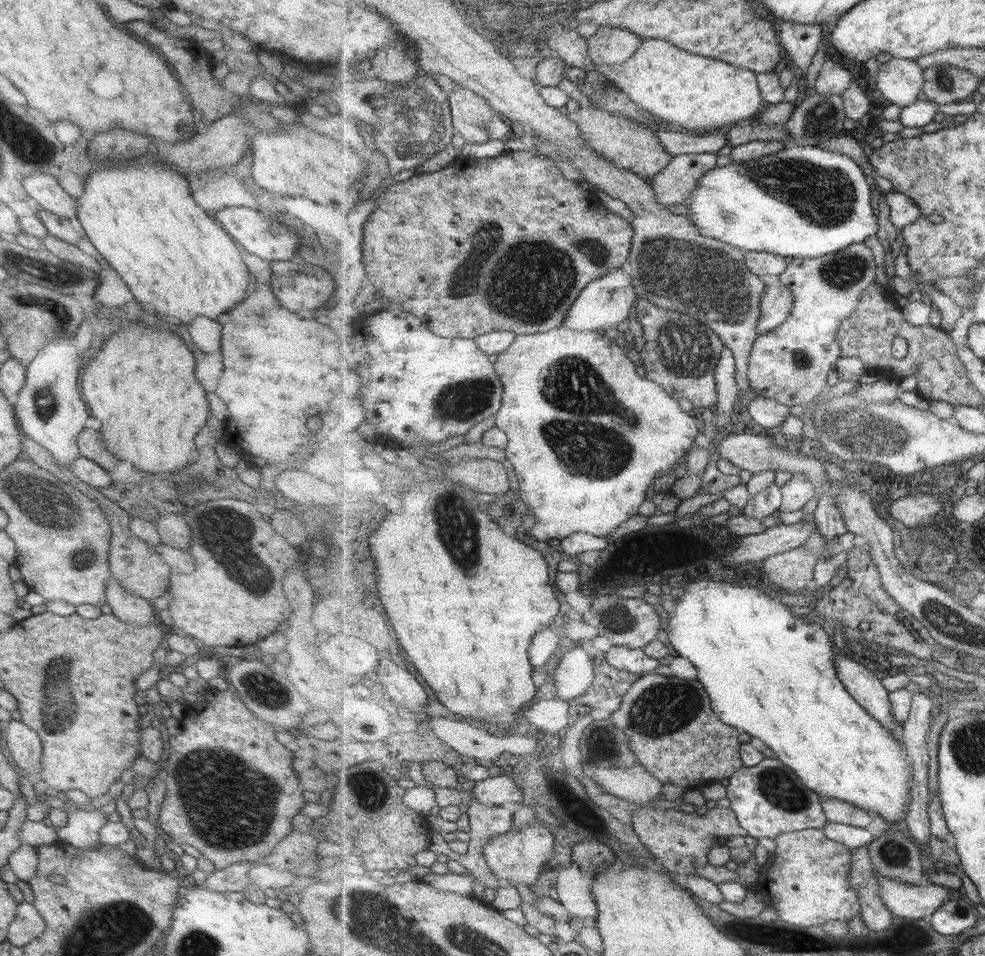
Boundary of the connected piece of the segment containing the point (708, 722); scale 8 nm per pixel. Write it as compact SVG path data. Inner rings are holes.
M647 673L633 682L632 686L633 688L622 696L621 708L610 718L615 722L615 726L619 726L619 730L623 730L627 738L630 738L631 750L643 762L649 774L653 774L665 784L671 782L683 788L702 790L722 778L731 778L737 770L744 767L742 743L739 742L741 730L724 723L714 712L710 694L698 678L690 681L677 676Z

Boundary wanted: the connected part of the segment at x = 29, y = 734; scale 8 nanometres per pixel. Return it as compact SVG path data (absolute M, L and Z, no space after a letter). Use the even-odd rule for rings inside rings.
M10 719L6 722L5 746L12 760L30 778L40 769L42 744L38 734L21 721Z

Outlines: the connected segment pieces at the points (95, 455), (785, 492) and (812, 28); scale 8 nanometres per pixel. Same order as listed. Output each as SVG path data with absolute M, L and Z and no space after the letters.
M83 427L75 435L75 442L81 457L95 462L106 471L112 470L120 462L104 447L100 434L95 429Z
M797 473L782 486L782 495L779 512L797 512L803 510L803 506L811 502L811 498L817 496L817 492L807 473Z
M779 22L780 41L782 42L784 52L789 56L792 69L797 69L797 75L805 77L815 54L822 49L823 28L820 24L799 24L798 22Z

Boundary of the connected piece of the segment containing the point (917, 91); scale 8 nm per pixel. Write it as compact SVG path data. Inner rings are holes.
M894 57L879 66L874 81L882 95L892 105L901 108L919 101L919 96L927 83L924 69L917 61Z

